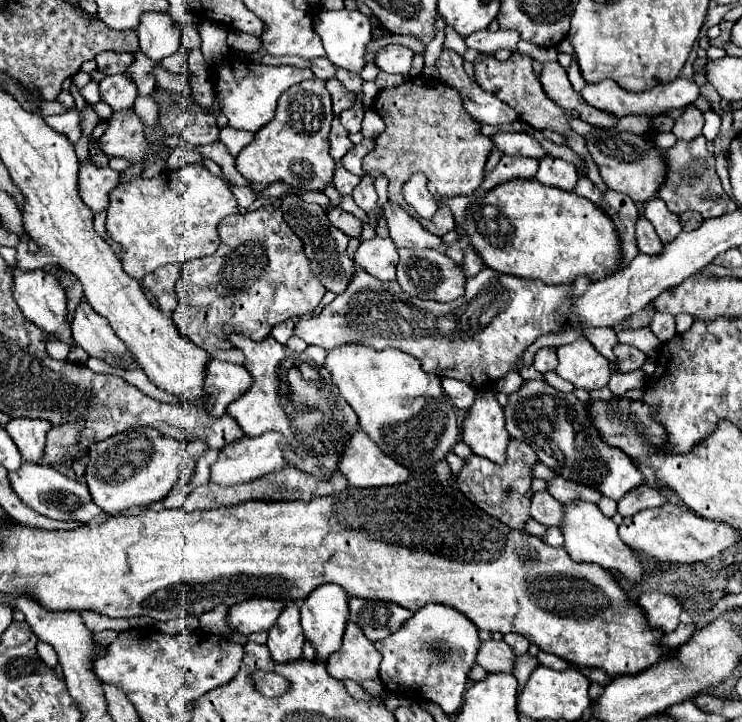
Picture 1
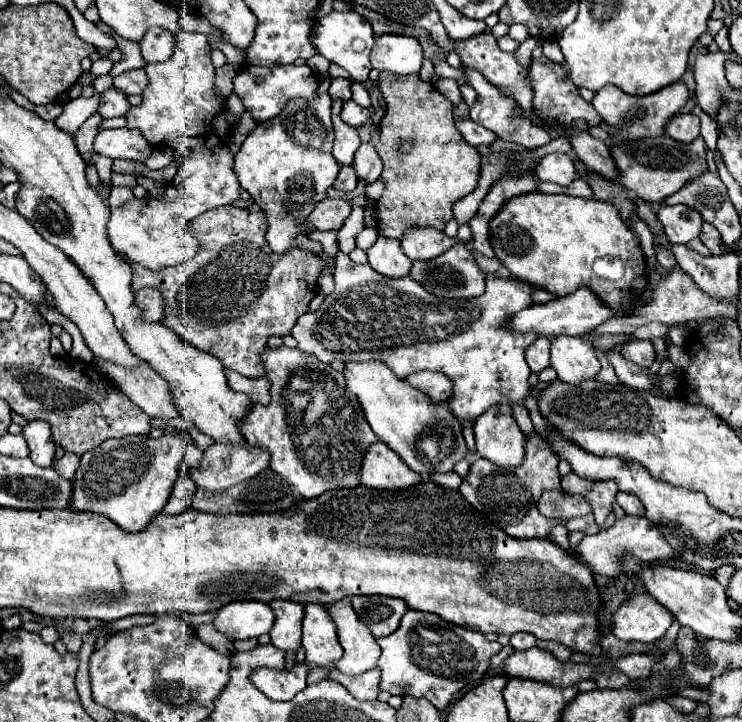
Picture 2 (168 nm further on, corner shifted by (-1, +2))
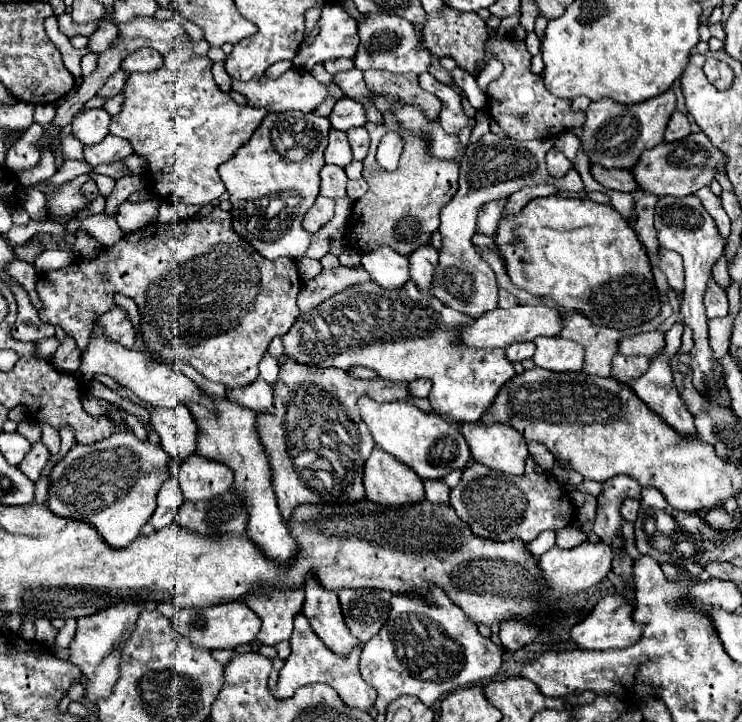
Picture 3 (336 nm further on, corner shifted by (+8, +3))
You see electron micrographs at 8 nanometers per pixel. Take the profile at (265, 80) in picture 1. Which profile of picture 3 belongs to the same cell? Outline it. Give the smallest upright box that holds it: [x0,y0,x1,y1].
[233,68,343,112]

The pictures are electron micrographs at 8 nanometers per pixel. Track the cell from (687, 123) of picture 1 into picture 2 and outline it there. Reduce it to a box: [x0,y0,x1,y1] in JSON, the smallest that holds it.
[666,113,700,143]

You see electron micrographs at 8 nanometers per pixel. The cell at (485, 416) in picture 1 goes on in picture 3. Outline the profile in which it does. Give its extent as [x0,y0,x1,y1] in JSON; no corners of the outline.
[461,422,529,476]

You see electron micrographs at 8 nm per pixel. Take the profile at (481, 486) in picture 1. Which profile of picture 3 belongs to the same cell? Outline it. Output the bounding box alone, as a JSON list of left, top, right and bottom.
[449,456,575,544]

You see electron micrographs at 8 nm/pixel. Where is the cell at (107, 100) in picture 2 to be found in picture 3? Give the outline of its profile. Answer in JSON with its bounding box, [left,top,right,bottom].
[71,108,111,146]

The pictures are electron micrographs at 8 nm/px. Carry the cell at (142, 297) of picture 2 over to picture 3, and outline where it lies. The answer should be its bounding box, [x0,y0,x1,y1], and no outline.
[95,306,135,348]

